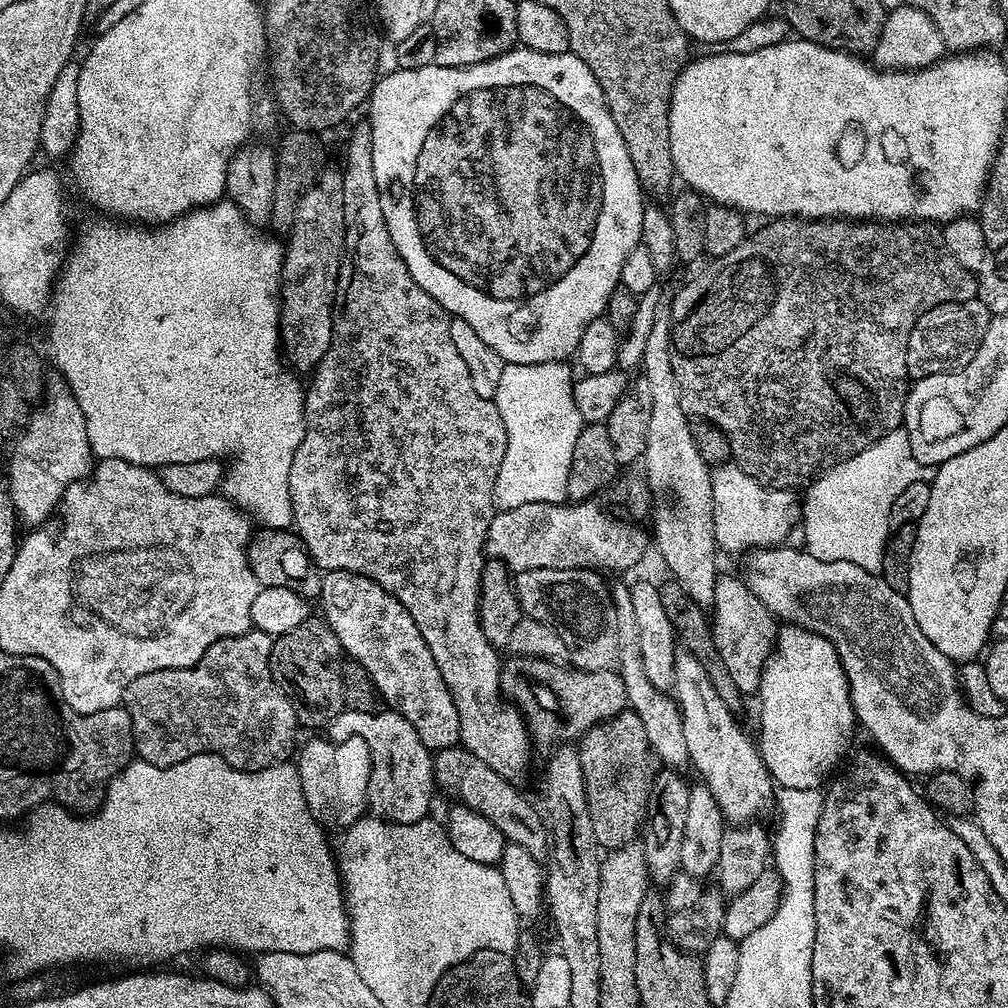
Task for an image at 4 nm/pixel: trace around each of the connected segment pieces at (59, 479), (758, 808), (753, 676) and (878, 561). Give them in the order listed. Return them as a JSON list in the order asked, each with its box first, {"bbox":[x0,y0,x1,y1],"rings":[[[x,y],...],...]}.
[{"bbox":[8,378,94,526],"rings":[[[62,378],[47,381],[42,399],[33,411],[27,430],[15,441],[12,461],[8,464],[8,493],[12,496],[12,505],[19,523],[27,526],[40,526],[59,509],[66,486],[85,479],[94,467],[92,447],[86,438],[86,422],[74,394]]]},{"bbox":[671,650,774,826],"rings":[[[683,650],[677,651],[676,661],[674,662],[674,682],[672,683],[671,691],[674,693],[674,699],[676,704],[680,708],[680,713],[682,714],[682,728],[683,733],[686,734],[686,750],[688,751],[688,758],[691,764],[691,767],[696,767],[700,771],[699,779],[703,783],[708,785],[708,789],[712,794],[714,794],[714,800],[718,802],[718,806],[722,810],[725,821],[729,825],[735,826],[738,824],[746,824],[752,821],[755,821],[757,818],[760,818],[760,815],[767,810],[768,807],[773,807],[774,804],[774,781],[772,775],[766,770],[764,765],[764,760],[760,757],[760,749],[758,747],[757,741],[752,740],[747,736],[746,733],[740,729],[740,724],[735,720],[733,709],[730,709],[726,706],[726,702],[722,702],[722,698],[718,694],[718,690],[714,690],[714,682],[710,682],[710,674],[706,674],[706,670],[702,666],[702,662],[698,662],[698,658],[692,652],[686,652]]]},{"bbox":[710,575,777,694],"rings":[[[721,575],[717,579],[711,607],[716,608],[716,613],[710,616],[714,646],[722,666],[726,666],[730,674],[730,682],[734,682],[742,694],[759,693],[764,663],[772,655],[776,643],[777,617],[749,590],[743,579],[736,577],[735,580],[732,576]]]},{"bbox":[802,427,934,573],"rings":[[[903,427],[895,428],[890,434],[886,434],[882,438],[878,438],[878,442],[874,442],[866,450],[862,450],[856,456],[852,456],[848,460],[842,461],[841,464],[836,464],[832,468],[825,468],[807,485],[808,493],[802,496],[803,517],[802,530],[804,528],[804,544],[803,547],[813,556],[822,562],[854,562],[854,566],[862,566],[862,570],[867,572],[879,573],[882,566],[882,558],[884,557],[884,547],[888,544],[890,535],[890,525],[892,524],[892,507],[898,498],[898,494],[902,494],[902,490],[906,490],[906,486],[910,486],[919,480],[931,481],[934,475],[934,468],[931,464],[920,464],[914,458],[914,454],[910,450],[910,438]]]}]

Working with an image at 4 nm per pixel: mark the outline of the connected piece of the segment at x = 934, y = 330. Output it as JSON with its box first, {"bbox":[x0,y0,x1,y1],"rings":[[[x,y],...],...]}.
{"bbox":[908,299,990,378],"rings":[[[983,299],[934,306],[914,326],[908,339],[908,375],[912,378],[955,372],[972,361],[988,329],[990,311]]]}

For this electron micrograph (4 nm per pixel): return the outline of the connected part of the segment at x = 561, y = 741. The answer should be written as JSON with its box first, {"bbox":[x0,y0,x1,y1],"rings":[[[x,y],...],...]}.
{"bbox":[500,655,628,746],"rings":[[[509,655],[500,669],[500,691],[505,701],[520,709],[536,746],[564,746],[579,741],[595,724],[628,708],[626,682],[622,682],[619,671],[607,668],[583,672],[542,656]]]}

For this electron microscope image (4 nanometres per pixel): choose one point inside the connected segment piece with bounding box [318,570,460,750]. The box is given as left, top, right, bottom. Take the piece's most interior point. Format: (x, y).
(374, 628)

